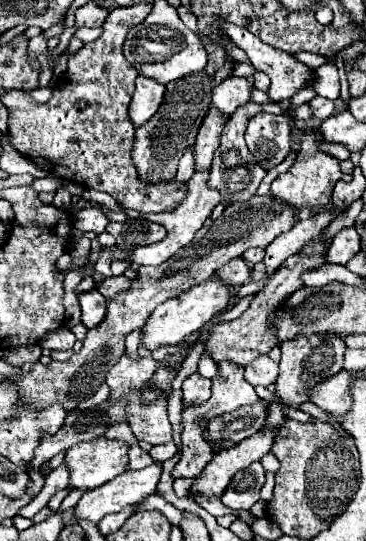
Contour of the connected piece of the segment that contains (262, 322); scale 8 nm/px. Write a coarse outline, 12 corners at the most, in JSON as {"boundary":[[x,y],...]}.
{"boundary":[[321,237],[289,257],[203,353],[239,367],[279,345],[267,317],[325,261]]}

